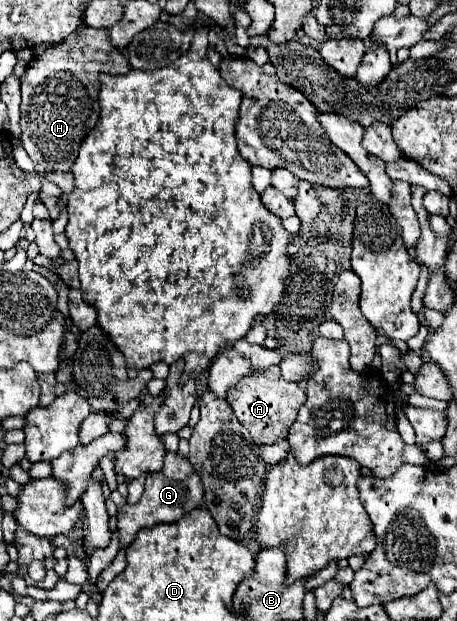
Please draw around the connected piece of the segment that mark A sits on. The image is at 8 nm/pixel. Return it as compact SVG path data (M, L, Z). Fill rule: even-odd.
M271 366L265 372L249 374L245 376L235 388L227 392L227 402L233 408L239 422L249 430L253 442L257 446L273 444L279 438L285 438L289 434L291 424L297 418L299 408L305 404L307 394L299 382L287 382L281 376L279 366Z

